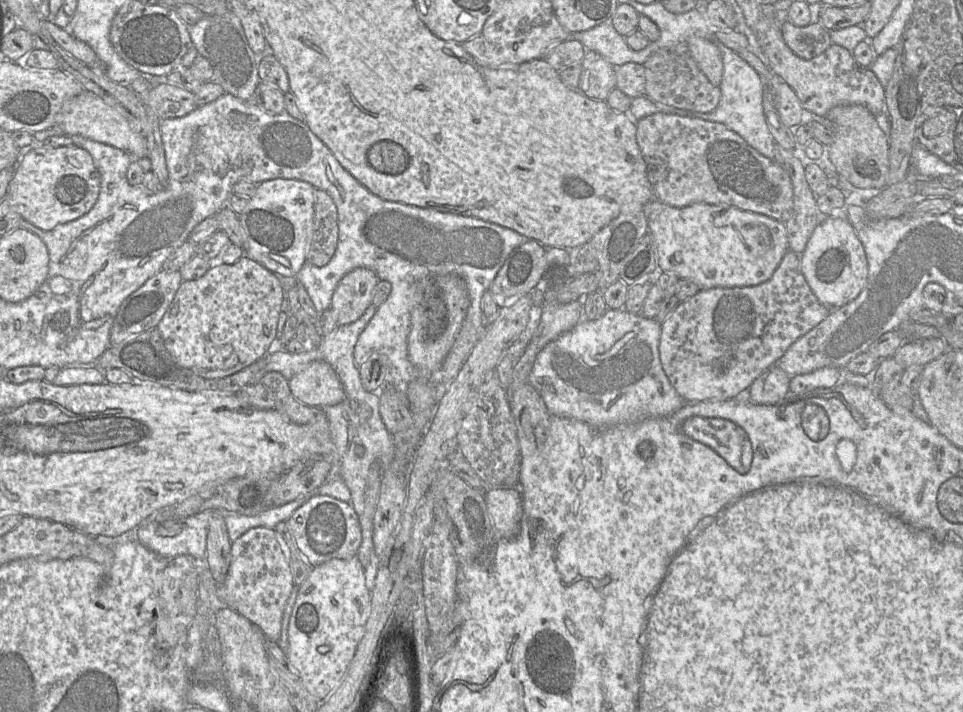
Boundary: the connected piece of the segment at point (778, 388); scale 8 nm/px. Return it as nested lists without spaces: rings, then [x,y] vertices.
[[[773,365],[749,387],[749,400],[754,404],[775,405],[787,397],[790,376],[777,365]]]

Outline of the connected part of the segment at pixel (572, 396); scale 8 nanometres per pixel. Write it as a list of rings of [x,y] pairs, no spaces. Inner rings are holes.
[[[608,308],[601,318],[584,318],[571,330],[548,343],[538,353],[528,382],[540,394],[552,415],[582,421],[597,429],[668,416],[678,411],[686,401],[674,389],[663,370],[659,355],[660,335],[661,324],[654,318],[633,314],[624,308]]]

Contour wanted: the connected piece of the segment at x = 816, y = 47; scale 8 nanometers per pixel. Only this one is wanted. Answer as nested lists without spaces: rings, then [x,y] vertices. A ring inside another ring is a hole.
[[[786,20],[781,30],[787,46],[802,59],[817,57],[832,45],[829,31],[820,22],[799,27]]]

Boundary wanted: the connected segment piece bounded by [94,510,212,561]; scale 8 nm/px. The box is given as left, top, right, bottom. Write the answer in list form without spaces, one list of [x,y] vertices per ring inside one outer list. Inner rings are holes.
[[[205,510],[195,515],[167,521],[146,519],[135,529],[117,536],[97,536],[95,540],[105,546],[114,546],[128,541],[136,541],[159,556],[174,558],[180,555],[192,556],[204,560],[206,556],[206,541],[209,530],[209,520],[212,511]]]

